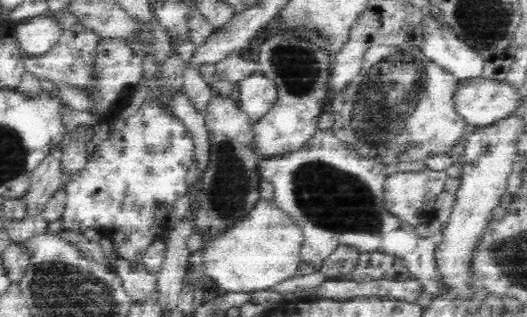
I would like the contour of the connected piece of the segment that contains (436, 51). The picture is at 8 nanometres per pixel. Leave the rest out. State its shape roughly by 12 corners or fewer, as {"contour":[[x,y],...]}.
{"contour":[[425,20],[422,50],[460,81],[485,75],[485,57],[447,23]]}

